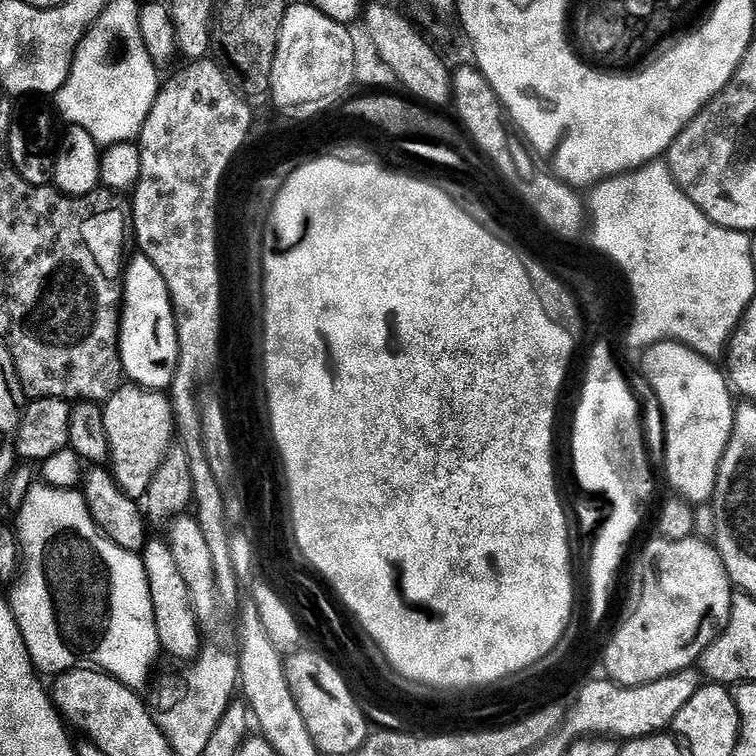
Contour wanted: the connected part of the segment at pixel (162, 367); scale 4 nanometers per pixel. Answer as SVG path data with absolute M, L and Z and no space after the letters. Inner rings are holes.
M140 254L137 260L127 265L122 276L122 319L120 322L120 336L118 339L118 364L129 376L133 385L147 388L149 390L164 390L169 387L168 379L164 377L167 372L176 369L176 363L180 355L178 354L178 342L161 338L174 325L176 319L172 313L172 299L168 293L166 282L162 282L162 274L158 274L156 264L149 257Z

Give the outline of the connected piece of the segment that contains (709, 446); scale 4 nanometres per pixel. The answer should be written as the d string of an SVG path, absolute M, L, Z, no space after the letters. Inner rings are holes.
M668 344L649 352L647 375L643 381L652 381L658 398L655 403L664 415L668 427L669 448L665 450L664 464L668 467L668 480L681 497L697 502L703 496L712 496L716 478L720 475L720 462L732 438L732 425L736 412L732 408L733 389L723 371L711 364L707 355L687 344Z

